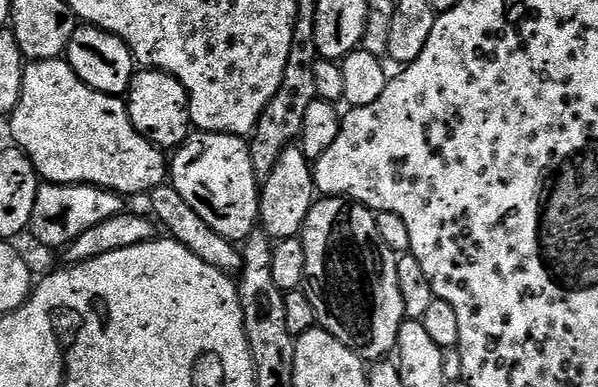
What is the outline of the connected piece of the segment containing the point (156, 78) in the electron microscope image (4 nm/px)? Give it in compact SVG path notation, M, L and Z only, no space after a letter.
M145 68L133 72L132 81L128 84L126 104L134 127L151 145L157 145L162 151L175 151L188 140L188 92L182 83L178 83L178 79L168 73Z

